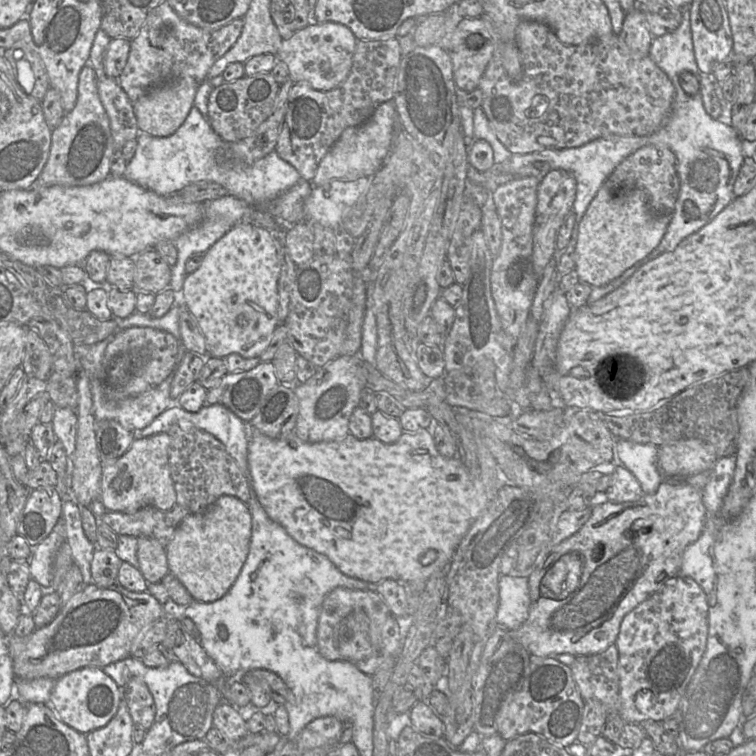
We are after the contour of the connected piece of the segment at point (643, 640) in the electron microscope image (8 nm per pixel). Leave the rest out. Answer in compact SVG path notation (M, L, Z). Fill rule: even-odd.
M677 575L666 580L656 592L641 602L624 617L620 626L620 632L615 642L619 653L619 708L617 714L620 716L620 718L629 723L640 724L646 721L662 722L672 717L677 710L687 686L705 652L708 636L708 610L709 606L707 596L699 584L691 577Z

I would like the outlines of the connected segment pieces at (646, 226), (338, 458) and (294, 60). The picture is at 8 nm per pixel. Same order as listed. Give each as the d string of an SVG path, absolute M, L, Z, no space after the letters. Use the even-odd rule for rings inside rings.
M604 184L589 204L579 225L575 270L579 282L602 287L647 257L662 240L672 214L655 213L641 189L613 191Z
M250 429L247 462L250 485L257 500L268 517L280 524L296 542L324 554L343 574L349 577L373 583L393 579L405 584L408 589L416 589L420 592L423 591L427 580L433 573L448 570L456 547L490 501L481 479L472 477L458 457L450 459L443 457L437 451L434 439L427 429L403 432L400 438L391 444L383 443L375 437L357 439L350 433L340 440L307 443L295 434L284 439L272 439ZM430 549L437 551L437 558L428 565L422 565L420 558Z
M337 22L309 24L296 31L289 39L283 39L276 56L284 61L289 79L294 83L307 83L319 91L338 87L348 76L357 39L348 27Z

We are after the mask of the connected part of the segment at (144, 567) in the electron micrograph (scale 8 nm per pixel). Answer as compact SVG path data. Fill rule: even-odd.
M154 538L137 539L137 559L147 583L158 583L169 572L166 547Z

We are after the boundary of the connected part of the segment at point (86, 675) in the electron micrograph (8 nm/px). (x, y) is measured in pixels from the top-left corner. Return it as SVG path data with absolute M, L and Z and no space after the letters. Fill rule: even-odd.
M86 667L56 679L49 704L62 722L80 733L88 734L108 724L116 714L121 700L122 689L102 668Z

